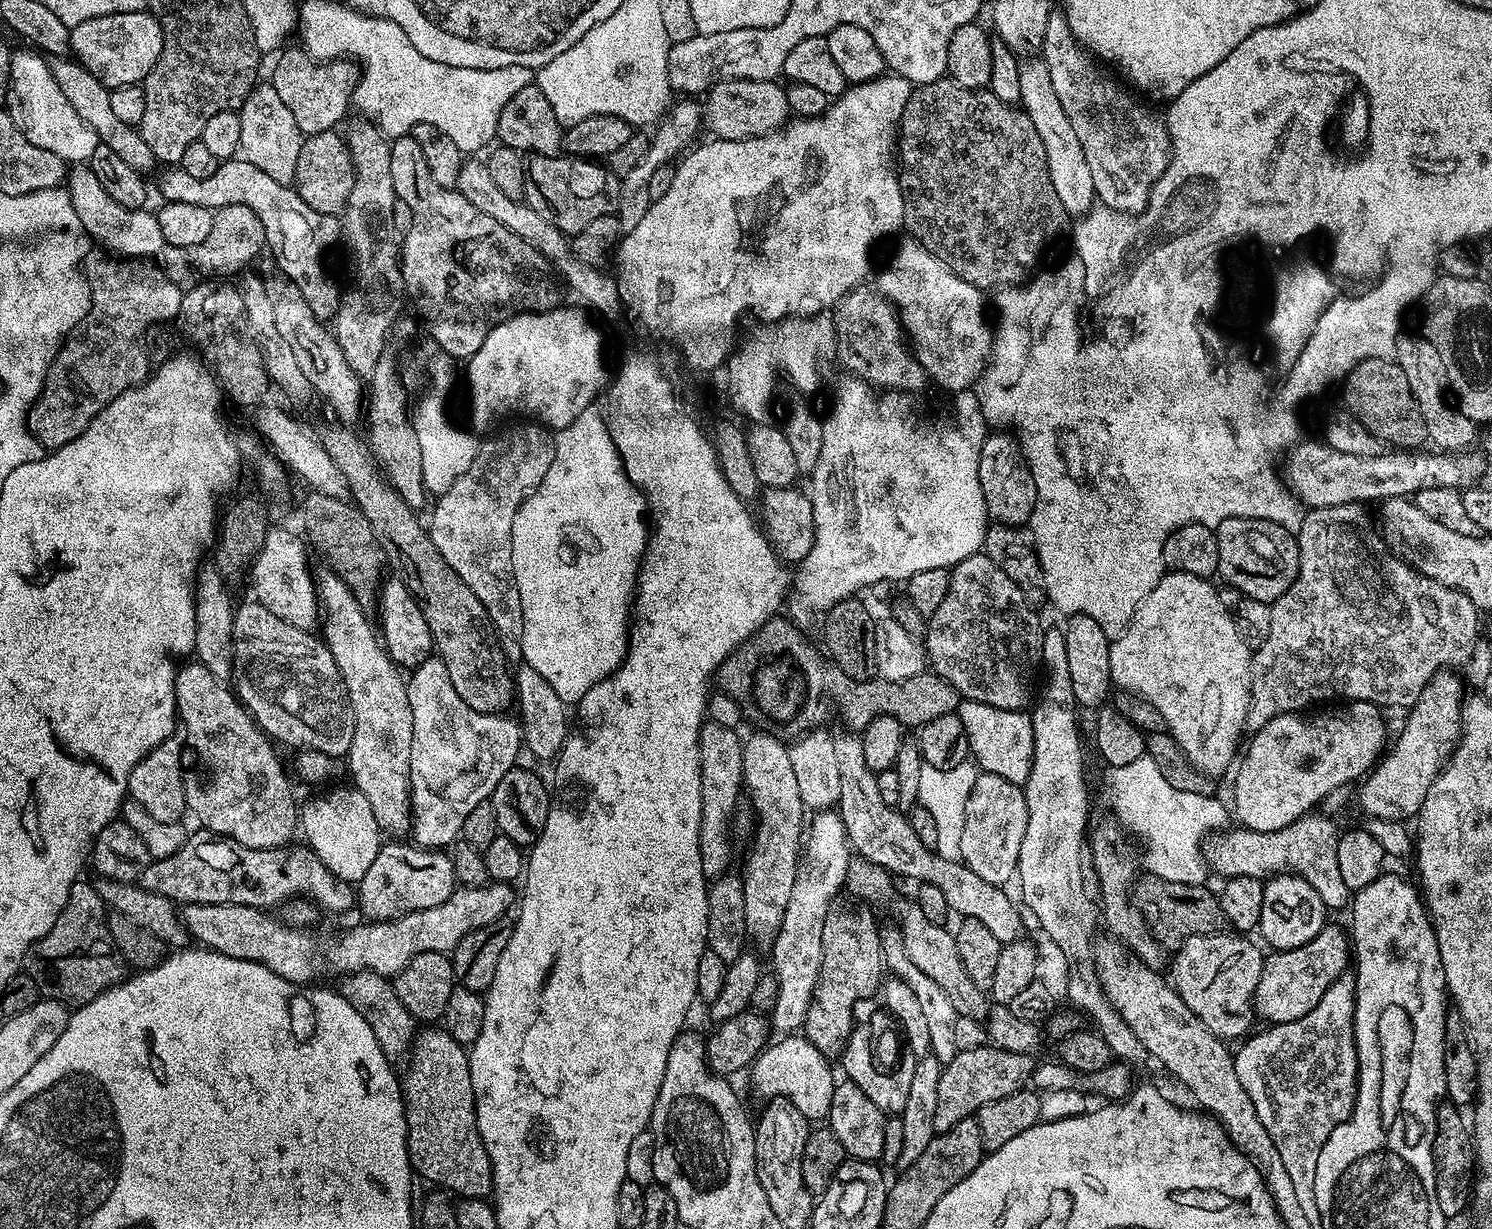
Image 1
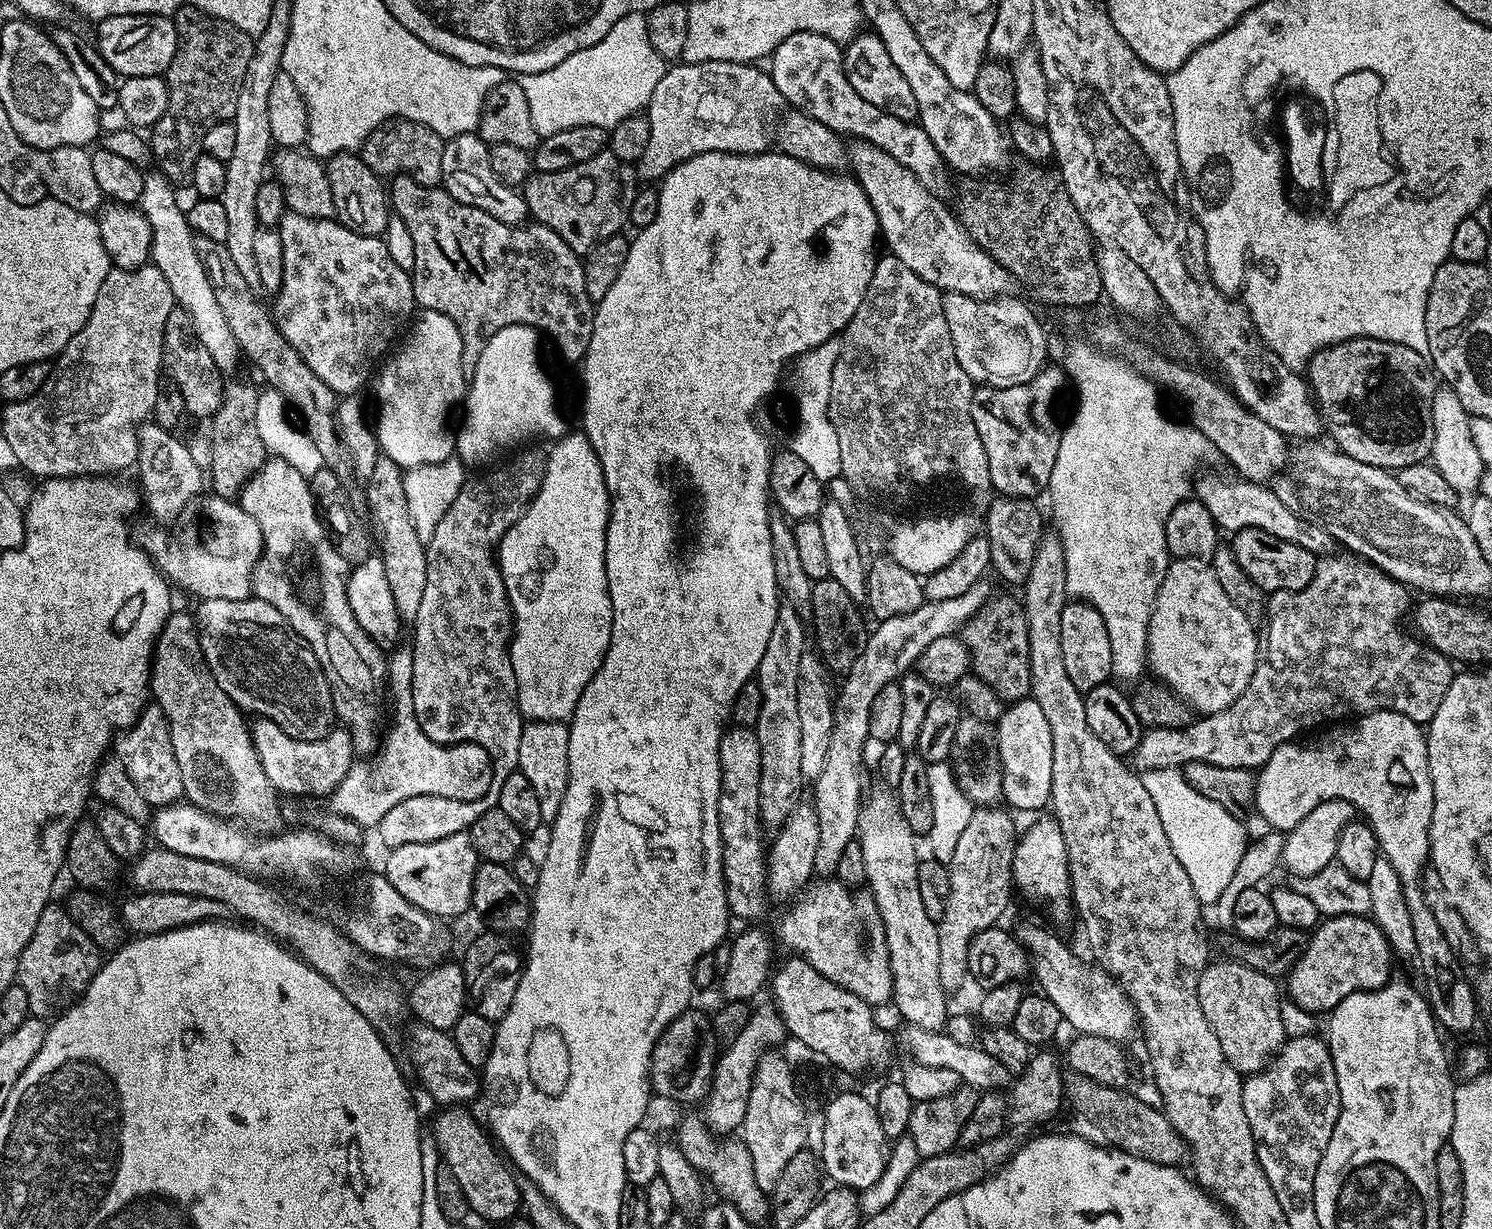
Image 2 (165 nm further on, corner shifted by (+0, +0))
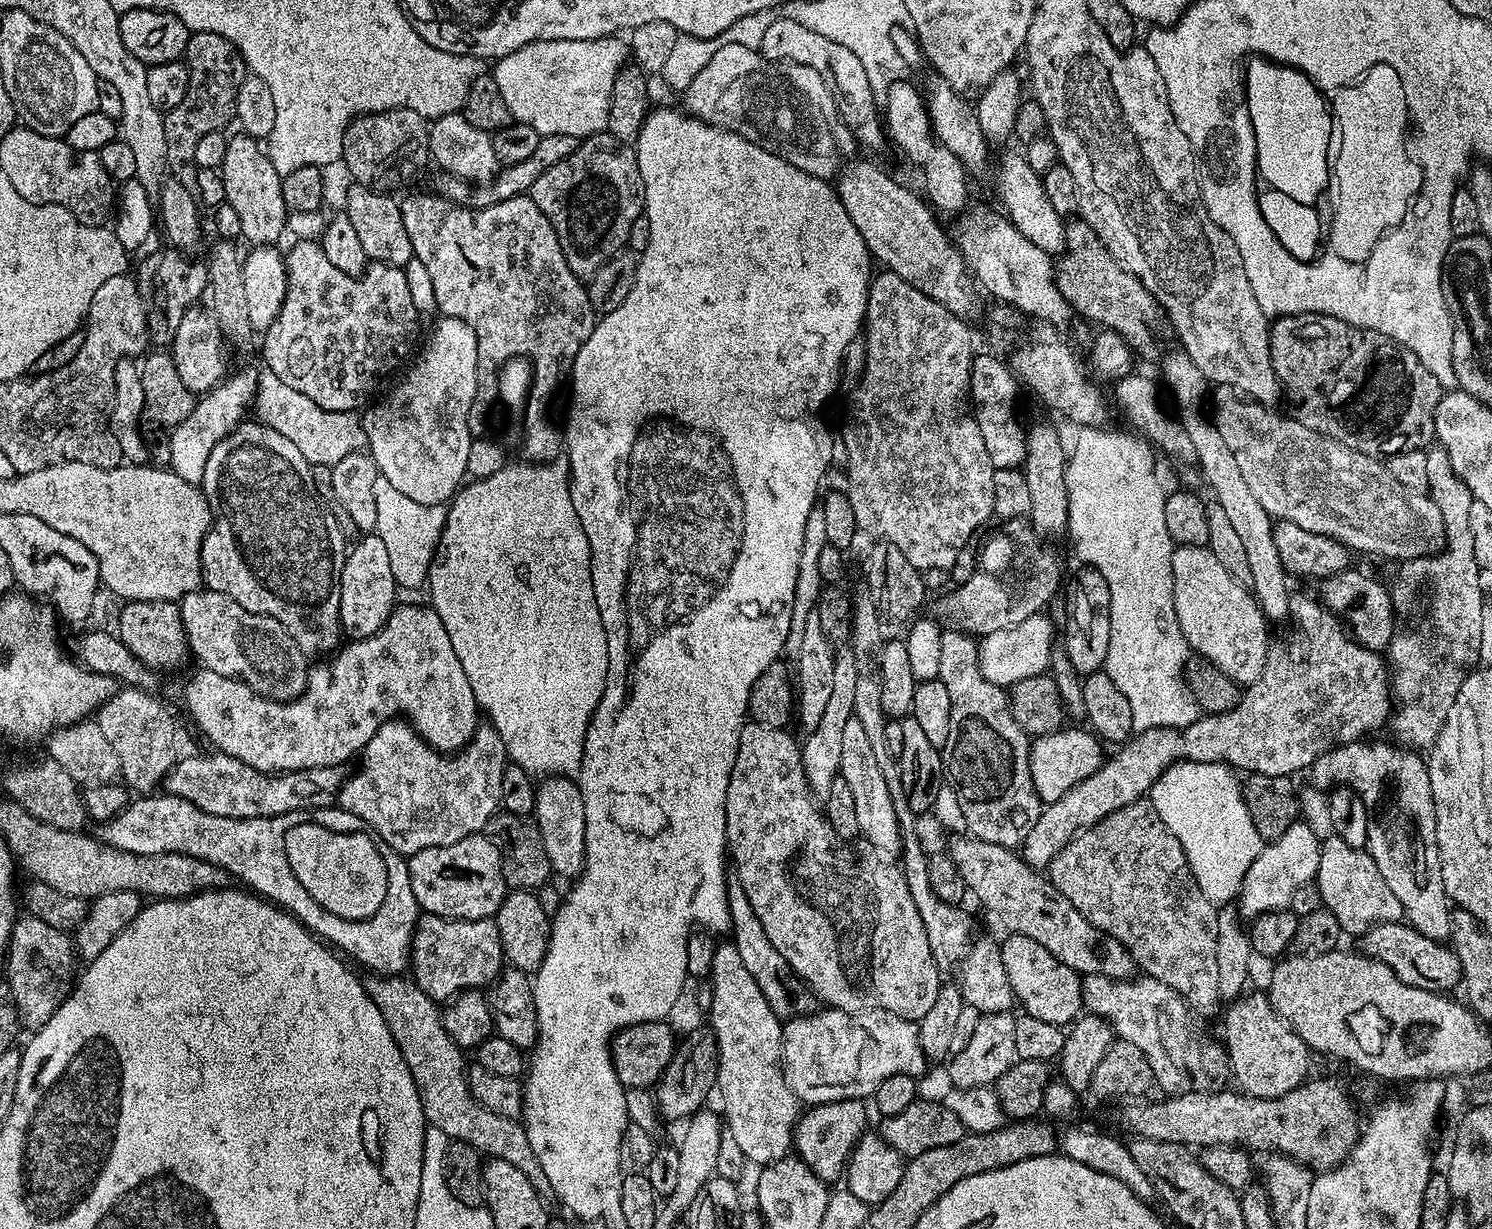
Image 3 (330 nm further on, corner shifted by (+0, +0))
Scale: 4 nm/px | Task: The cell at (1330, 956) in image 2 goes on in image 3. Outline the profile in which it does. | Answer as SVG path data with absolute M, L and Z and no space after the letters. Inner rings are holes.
M1407 922L1374 925L1359 937L1358 948L1364 955L1390 966L1390 970L1394 970L1402 982L1422 990L1448 994L1462 980L1462 962L1458 962L1456 951L1447 943L1418 934L1418 930L1414 930Z

